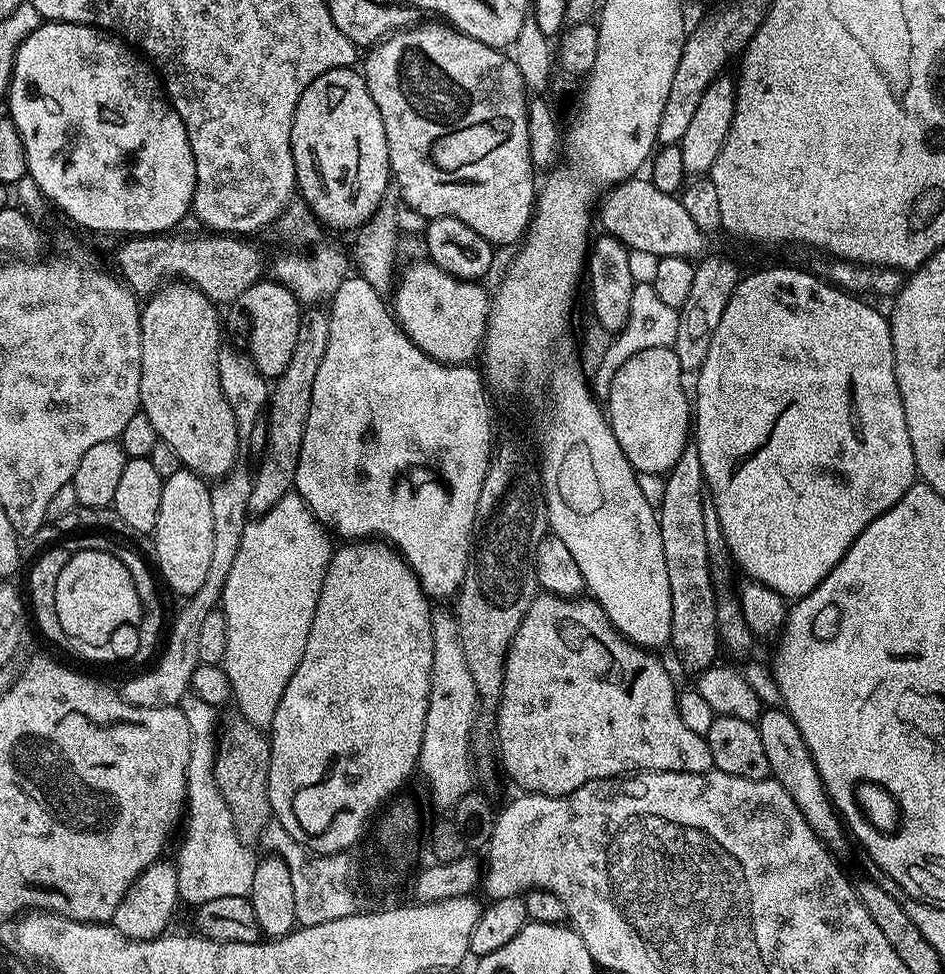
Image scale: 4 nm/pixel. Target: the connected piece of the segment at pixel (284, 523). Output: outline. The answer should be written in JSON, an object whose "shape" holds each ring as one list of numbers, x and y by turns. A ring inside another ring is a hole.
{"shape":[[295,490,288,492,286,498,282,498,282,502,278,502,278,506,274,506,274,510,249,519,247,526,244,528,242,546,238,546,238,558,234,558,234,566,230,566,230,574,224,583,222,609,224,608,224,620,228,623,228,637,224,640,222,667,224,673,230,678,232,700,234,704,240,707,237,708,239,715,244,716,246,722,250,722,255,728,261,730,271,729,274,714,278,710,278,702,282,702,282,694,286,690,294,670,298,670,298,662,302,662,302,654,306,650,306,642,310,638,310,626,314,622,314,612,318,606,318,598,322,594,322,582,326,578,326,570,332,561,334,544,331,544,328,539,330,539,330,536,324,525,316,521,315,514,306,506,304,499]]}

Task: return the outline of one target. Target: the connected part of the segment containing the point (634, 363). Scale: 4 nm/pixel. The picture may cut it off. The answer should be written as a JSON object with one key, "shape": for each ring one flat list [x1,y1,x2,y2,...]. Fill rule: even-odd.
{"shape":[[671,348,642,350,642,354,634,354,634,358,618,366,608,391,606,415,614,438,618,438,618,446,622,446,622,454,626,454,630,466,638,474,645,472,664,476,671,471,682,457,684,447,690,443,690,396,684,392,687,392,686,385,682,382,678,358]]}

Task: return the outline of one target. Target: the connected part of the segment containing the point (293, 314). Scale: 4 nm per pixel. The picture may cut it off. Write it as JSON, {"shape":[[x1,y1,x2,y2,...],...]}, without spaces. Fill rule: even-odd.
{"shape":[[262,278,234,301,234,308,244,315,244,320,248,323,246,355,265,378,281,376,286,366,290,366,294,346,298,346,298,326,302,311,300,301,289,288,282,286,274,278]]}

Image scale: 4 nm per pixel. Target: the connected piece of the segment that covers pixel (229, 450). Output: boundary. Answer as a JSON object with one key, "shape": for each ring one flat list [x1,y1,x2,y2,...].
{"shape":[[168,282,147,297,140,314,140,406,154,425,157,437,174,446,181,465,196,472,209,482,219,481,237,467,236,455,240,452,242,433,234,422,234,410,222,394,218,382,218,354,220,341,220,316,217,305,190,284]]}

